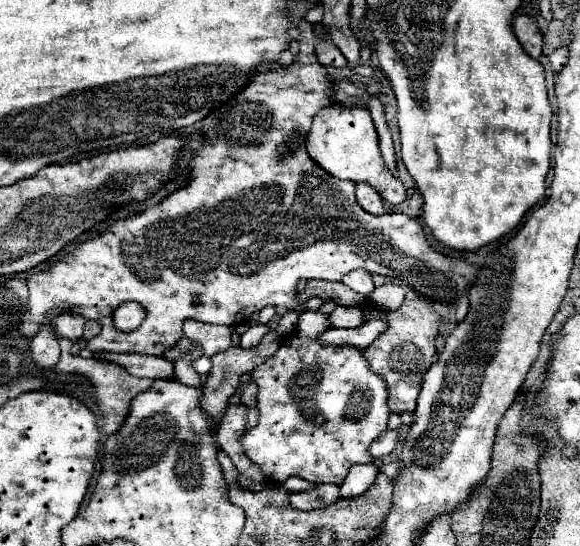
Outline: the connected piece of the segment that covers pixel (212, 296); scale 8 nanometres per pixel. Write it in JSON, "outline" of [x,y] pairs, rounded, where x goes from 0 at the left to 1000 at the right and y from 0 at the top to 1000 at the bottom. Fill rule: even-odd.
{"outline":[[[519,38],[519,46],[516,46],[516,64],[519,64],[519,71],[516,71],[516,79],[519,79],[519,93],[516,93],[516,112],[509,112],[502,123],[488,123],[484,115],[478,119],[478,112],[471,112],[471,115],[457,115],[457,119],[443,119],[443,134],[440,134],[440,141],[436,141],[436,148],[409,174],[409,178],[402,178],[391,192],[384,192],[381,200],[374,200],[374,203],[367,203],[360,214],[353,214],[350,222],[343,222],[343,244],[350,244],[350,280],[343,280],[343,284],[336,284],[333,288],[333,328],[329,328],[329,335],[326,335],[326,342],[322,346],[312,346],[312,350],[302,350],[298,357],[291,357],[288,364],[281,364],[274,375],[267,375],[267,379],[257,379],[257,383],[250,383],[250,390],[240,390],[240,394],[229,394],[229,397],[219,397],[219,401],[212,401],[212,405],[202,405],[184,427],[178,427],[178,430],[171,430],[171,434],[164,434],[164,438],[157,438],[157,441],[150,441],[150,445],[143,445],[140,452],[133,452],[122,467],[116,467],[116,474],[109,474],[109,478],[102,478],[102,482],[95,482],[91,489],[84,489],[81,496],[67,496],[67,500],[57,500],[50,511],[47,511],[47,526],[50,526],[50,570],[47,570],[47,581],[43,581],[43,592],[40,592],[40,614],[47,617],[47,621],[53,621],[57,614],[60,614],[60,606],[67,603],[67,595],[74,592],[74,584],[78,584],[78,573],[84,570],[84,566],[91,566],[91,562],[102,562],[102,566],[109,566],[109,570],[116,570],[116,573],[133,573],[133,577],[143,577],[147,584],[157,584],[157,588],[167,588],[171,595],[174,595],[174,610],[167,614],[167,636],[153,636],[157,643],[195,643],[195,647],[253,647],[253,650],[267,650],[267,654],[281,654],[281,647],[284,643],[291,643],[291,639],[298,639],[302,632],[305,632],[305,625],[316,617],[316,588],[322,588],[322,584],[336,584],[336,588],[360,588],[360,592],[371,592],[371,595],[412,595],[412,592],[426,592],[429,588],[429,581],[436,577],[436,573],[443,573],[443,570],[450,570],[457,559],[474,559],[474,562],[491,562],[491,566],[512,566],[516,562],[516,555],[512,555],[512,540],[509,540],[509,526],[512,526],[512,515],[516,511],[560,511],[560,515],[588,515],[591,511],[591,504],[598,504],[602,496],[612,496],[612,493],[629,493],[629,496],[636,496],[636,500],[650,500],[650,504],[667,504],[667,507],[678,507],[678,511],[695,511],[695,515],[702,515],[716,533],[722,533],[722,537],[729,537],[733,544],[740,544],[740,548],[750,548],[750,551],[764,551],[764,555],[778,555],[778,551],[784,551],[812,518],[816,518],[816,511],[819,511],[819,500],[822,500],[822,493],[816,489],[816,485],[809,485],[802,474],[788,474],[788,471],[774,471],[774,467],[764,467],[764,463],[757,463],[757,460],[750,460],[750,456],[743,456],[743,449],[740,449],[740,441],[736,441],[736,434],[733,434],[733,423],[729,423],[729,412],[722,408],[722,405],[716,405],[716,401],[709,401],[709,397],[702,397],[702,394],[695,394],[695,390],[664,390],[664,394],[657,394],[657,397],[643,397],[640,390],[629,390],[619,375],[616,375],[616,368],[612,368],[612,335],[605,335],[605,332],[581,332],[578,324],[567,324],[567,317],[560,317],[550,302],[540,302],[540,295],[533,295],[533,288],[529,288],[529,280],[526,280],[526,244],[533,240],[533,229],[536,229],[536,218],[540,218],[540,211],[550,203],[550,200],[557,200],[560,192],[567,192],[571,189],[571,152],[567,152],[567,141],[564,141],[564,126],[547,112],[547,104],[543,104],[543,86],[540,86],[540,79],[543,79],[543,53],[550,53],[550,46],[547,49],[540,49],[540,46],[533,46],[529,38]],[[516,236],[516,244],[519,244],[519,251],[516,251],[516,269],[512,269],[512,277],[509,280],[491,280],[491,288],[488,288],[488,295],[481,295],[481,288],[478,288],[478,266],[484,262],[484,258],[502,258],[502,251],[505,251],[505,240],[512,240]],[[212,551],[236,551],[236,555],[243,555],[247,559],[247,566],[250,566],[250,584],[247,584],[247,592],[243,592],[243,610],[209,610],[198,595],[195,595],[195,573],[198,573],[198,566],[212,555]]]}

